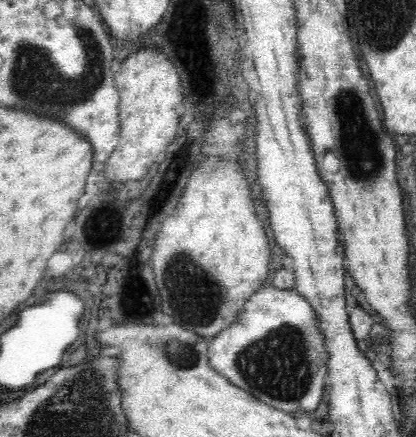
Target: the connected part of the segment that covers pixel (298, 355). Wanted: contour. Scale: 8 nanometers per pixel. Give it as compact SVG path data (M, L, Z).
M268 283L255 290L238 313L237 320L209 341L210 367L267 406L289 414L301 410L314 412L320 406L327 374L326 347L312 305L295 288L279 289Z

